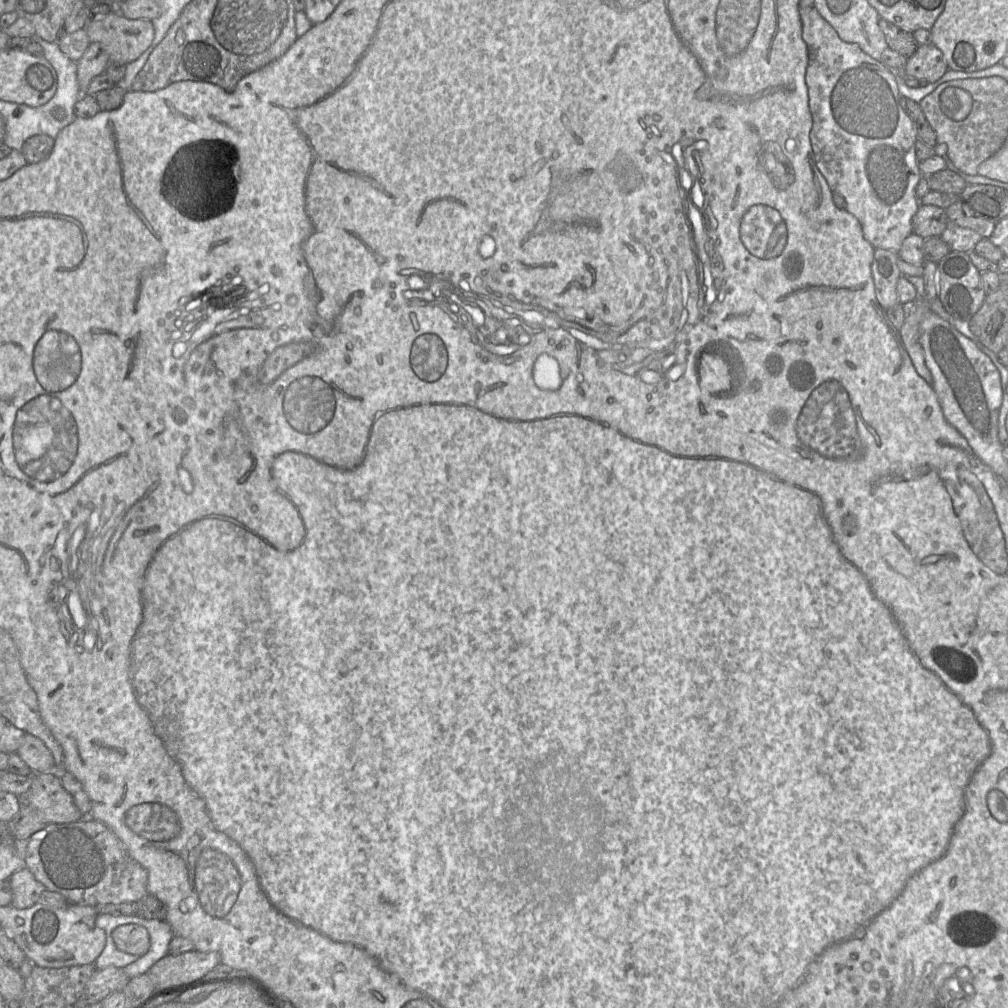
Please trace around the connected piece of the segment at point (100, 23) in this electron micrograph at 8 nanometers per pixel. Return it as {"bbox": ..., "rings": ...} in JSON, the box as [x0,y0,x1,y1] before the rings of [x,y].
{"bbox":[85,12,155,65],"rings":[[[111,12],[104,18],[85,26],[90,43],[99,43],[108,54],[110,63],[128,65],[138,59],[152,44],[155,30],[152,21],[128,19],[118,12]]]}

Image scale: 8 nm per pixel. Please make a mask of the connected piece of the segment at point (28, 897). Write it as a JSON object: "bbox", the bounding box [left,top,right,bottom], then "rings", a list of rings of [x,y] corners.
{"bbox":[9,867,46,909],"rings":[[[26,867],[13,873],[9,881],[12,889],[10,905],[17,909],[32,907],[39,901],[41,893],[46,889]]]}

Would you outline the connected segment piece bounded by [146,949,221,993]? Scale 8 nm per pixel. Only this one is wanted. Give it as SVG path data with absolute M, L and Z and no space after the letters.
M192 950L178 955L167 954L148 970L154 990L157 993L182 986L192 980L204 977L221 963L217 952Z

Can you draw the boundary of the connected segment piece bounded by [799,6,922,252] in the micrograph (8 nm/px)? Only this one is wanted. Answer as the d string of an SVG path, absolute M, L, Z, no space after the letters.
M814 6L800 7L799 15L802 24L802 38L808 50L808 65L805 73L805 82L808 88L809 109L813 120L810 140L816 165L826 179L832 193L837 192L844 197L846 201L845 210L855 216L859 221L865 239L875 249L887 249L898 252L903 241L913 233L912 219L920 206L920 199L916 195L916 186L922 174L915 152L915 142L917 140L916 124L901 107L900 93L892 70L863 52L857 44L847 43L841 40L835 29L820 15Z

